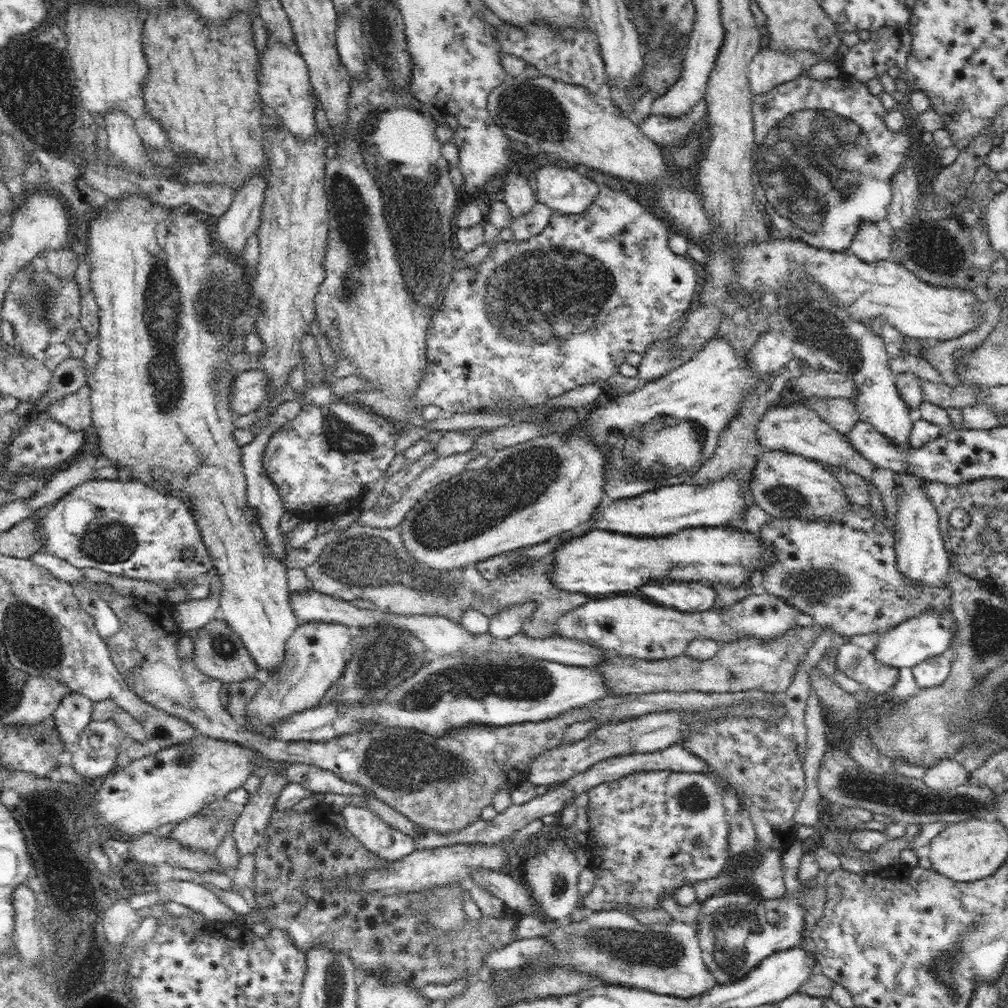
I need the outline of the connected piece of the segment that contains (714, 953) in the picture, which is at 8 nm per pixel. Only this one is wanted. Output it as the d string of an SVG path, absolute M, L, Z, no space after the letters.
M789 896L782 900L760 901L756 906L750 903L731 904L720 907L715 913L703 916L698 924L697 930L699 941L703 950L703 959L710 972L715 976L718 985L734 984L736 981L745 979L751 972L759 967L759 964L766 960L772 953L779 953L796 947L800 940L800 930L802 930L802 918L806 910L802 911L802 901L796 896Z

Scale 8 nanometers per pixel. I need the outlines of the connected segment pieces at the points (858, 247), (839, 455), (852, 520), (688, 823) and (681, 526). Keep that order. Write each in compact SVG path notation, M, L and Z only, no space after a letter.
M864 218L859 222L848 249L866 262L886 260L890 257L891 237L879 228L878 223Z
M774 402L769 405L764 410L764 414L760 416L760 420L756 422L755 435L760 448L764 450L802 455L817 462L823 461L836 466L847 464L864 478L870 477L875 467L873 463L869 463L859 455L848 438L841 435L826 421L823 421L818 414L801 403L782 405L779 402Z
M844 498L844 506L841 510L836 510L836 514L830 514L828 518L821 518L821 516L796 516L788 517L771 516L768 514L766 522L760 528L760 537L758 538L761 543L761 558L758 560L758 566L756 566L756 579L757 583L762 584L762 588L766 590L766 594L774 598L780 599L788 607L792 608L796 612L808 614L814 619L814 624L822 626L826 631L832 631L837 639L846 641L851 636L862 636L862 634L882 634L888 632L890 629L894 629L895 626L902 625L906 621L915 620L915 618L922 617L924 613L936 613L940 615L952 613L952 596L954 596L954 590L947 583L946 580L942 580L935 584L935 582L926 582L924 586L922 582L918 582L915 578L904 572L900 567L900 558L895 548L895 533L886 526L886 518L888 514L882 514L878 516L876 510L869 504L870 502L860 503L852 502L850 498Z
M640 771L587 790L588 808L584 809L589 824L588 847L592 851L588 866L595 874L592 888L581 896L580 907L594 910L623 908L631 912L660 909L668 898L674 898L682 886L718 878L728 871L730 853L726 809L716 779L706 774L672 771Z
M729 478L704 488L678 484L660 488L658 492L642 493L622 500L608 502L608 499L603 499L594 512L594 528L636 538L672 537L687 529L719 527L722 523L728 522L730 518L736 516L737 507L744 504L742 497L743 494L740 496L738 491L738 483Z

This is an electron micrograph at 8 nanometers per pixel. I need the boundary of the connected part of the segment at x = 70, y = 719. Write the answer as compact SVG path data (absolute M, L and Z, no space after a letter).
M71 691L58 702L53 712L62 740L71 751L78 744L80 733L91 721L93 700L84 692Z

